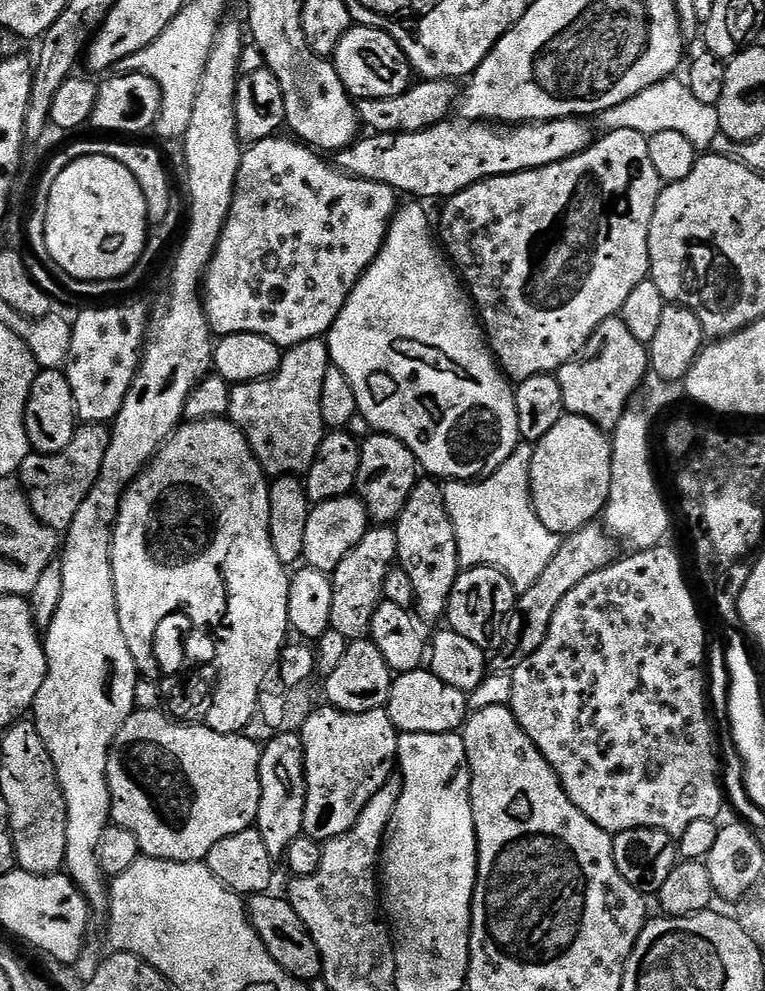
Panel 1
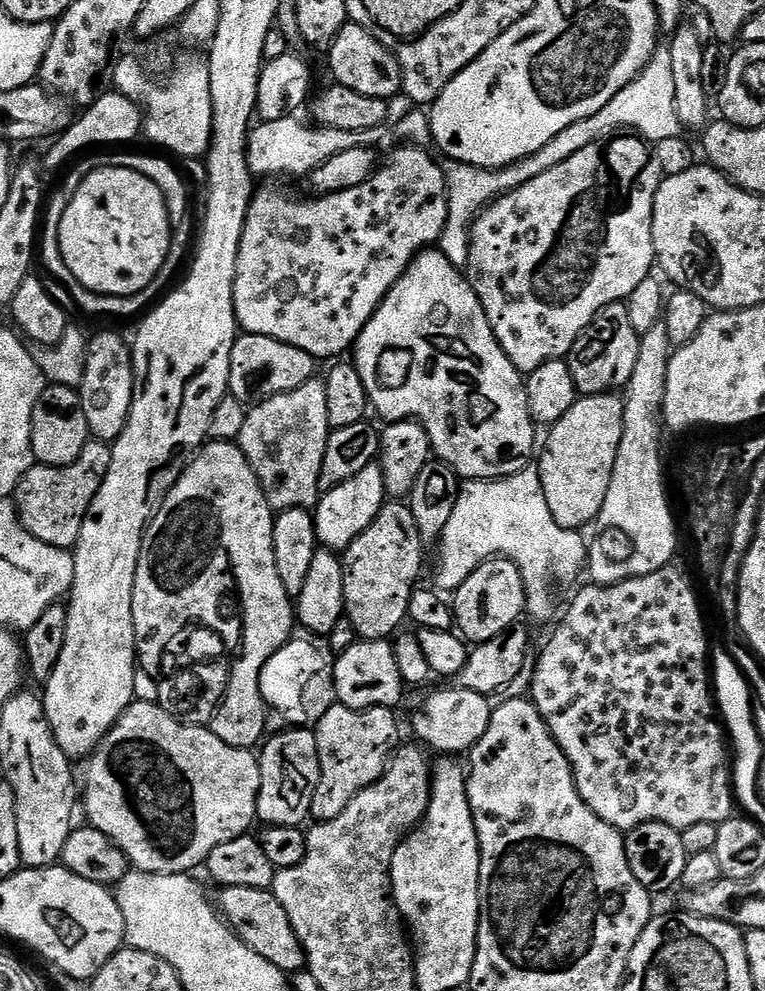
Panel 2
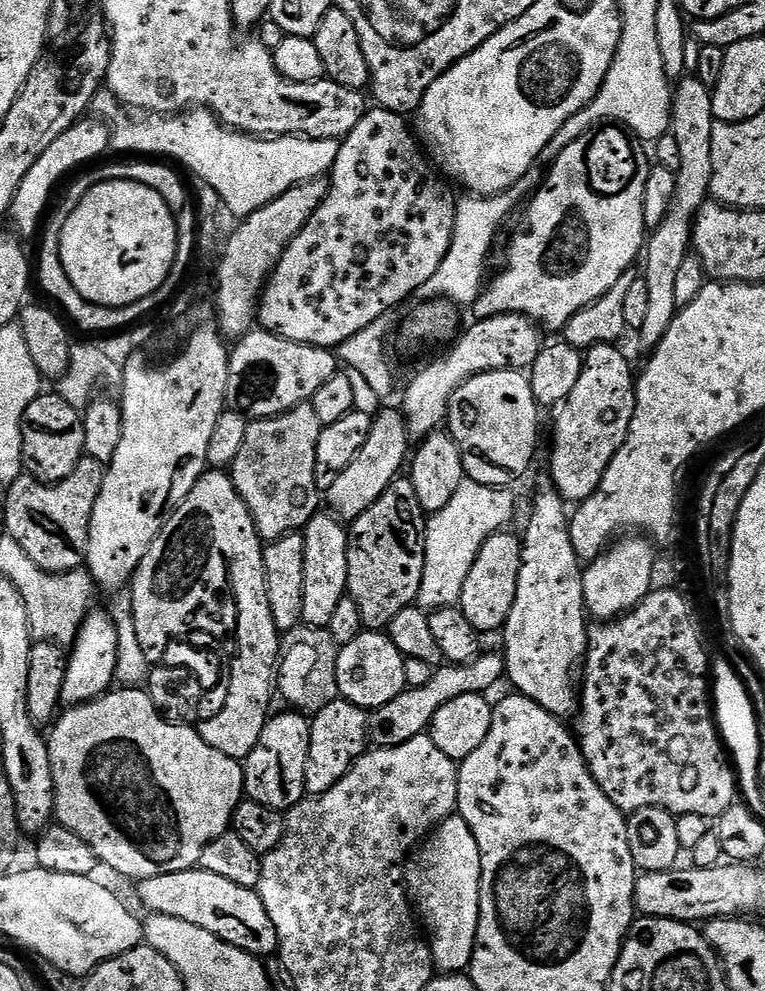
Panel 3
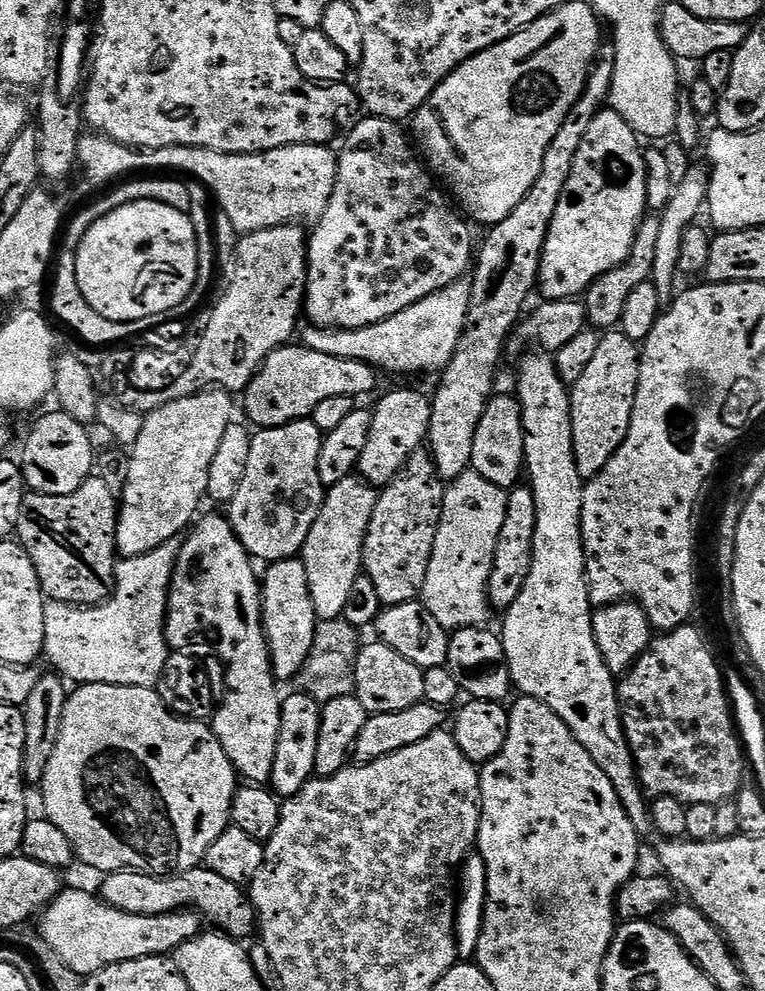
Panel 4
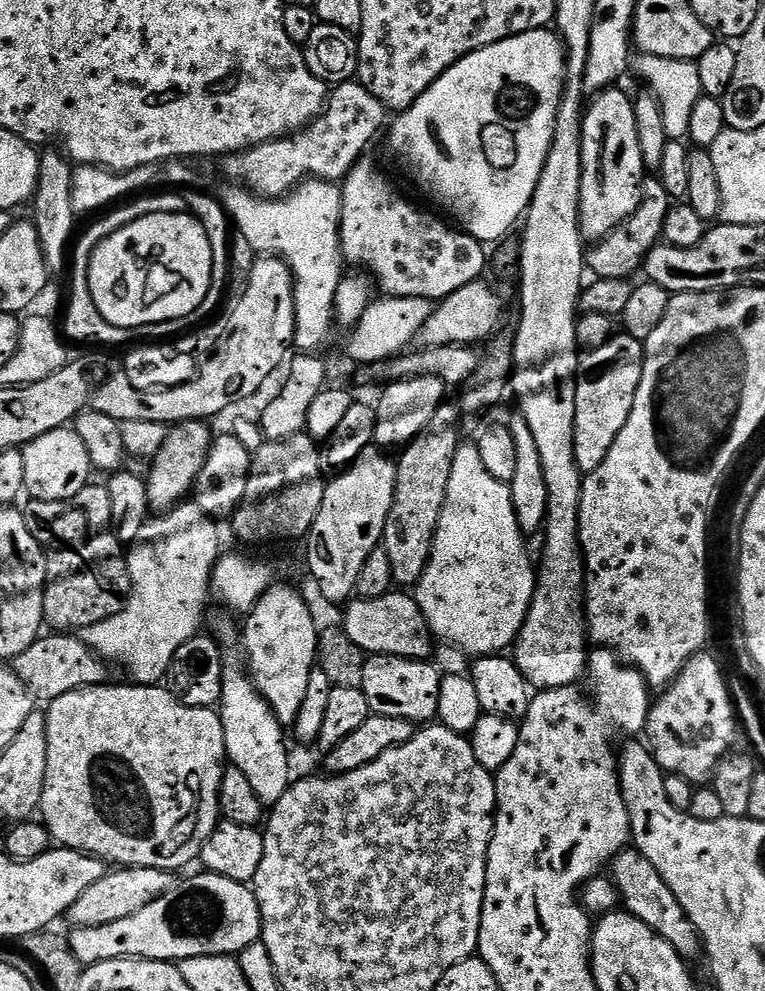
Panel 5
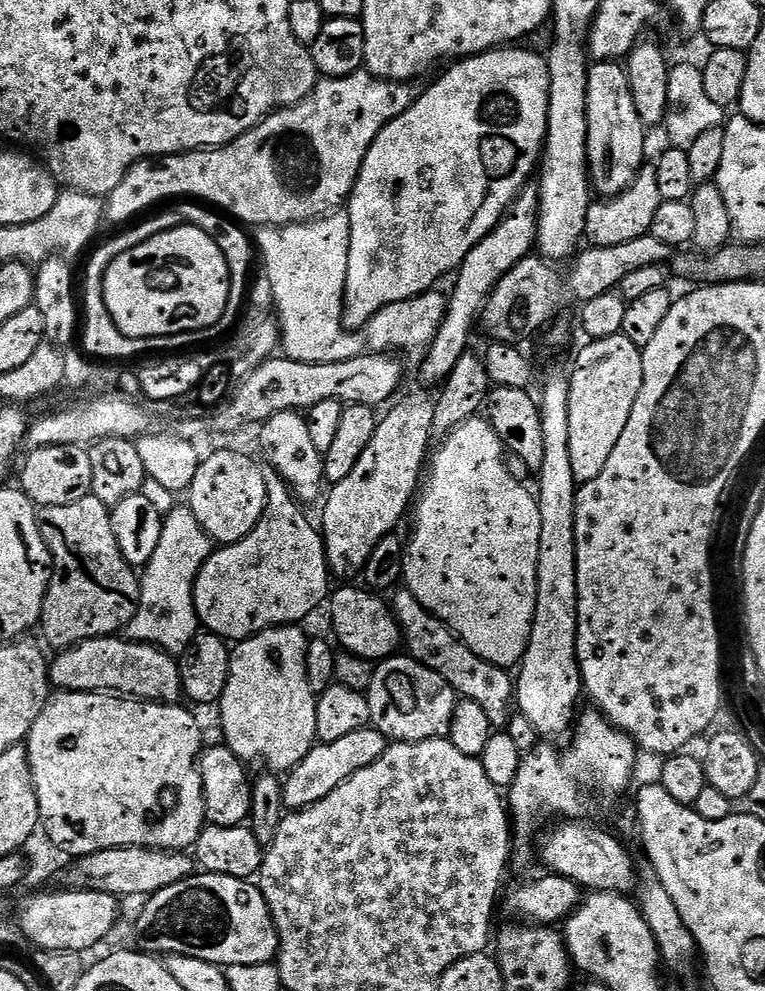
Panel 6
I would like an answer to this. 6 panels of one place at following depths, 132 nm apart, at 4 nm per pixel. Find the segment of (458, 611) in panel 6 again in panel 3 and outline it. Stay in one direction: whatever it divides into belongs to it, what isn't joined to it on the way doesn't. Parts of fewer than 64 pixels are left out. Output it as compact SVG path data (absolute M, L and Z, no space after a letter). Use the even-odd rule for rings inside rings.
M465 478L458 486L458 494L450 500L441 512L431 513L426 534L426 566L422 574L422 586L418 597L419 607L425 610L451 608L459 605L462 586L466 586L466 574L478 558L478 550L512 516L516 504L511 491L502 488L482 486Z

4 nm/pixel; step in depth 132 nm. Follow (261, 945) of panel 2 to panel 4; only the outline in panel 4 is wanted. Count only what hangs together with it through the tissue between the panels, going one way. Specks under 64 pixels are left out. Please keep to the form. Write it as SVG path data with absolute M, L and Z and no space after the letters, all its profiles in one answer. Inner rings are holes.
M203 866L179 872L177 876L147 876L145 872L110 872L103 877L104 885L98 895L111 908L122 910L135 916L165 916L168 912L195 910L205 921L208 920L223 935L237 942L247 941L247 936L255 937L258 932L256 908L249 893L234 882L214 874Z

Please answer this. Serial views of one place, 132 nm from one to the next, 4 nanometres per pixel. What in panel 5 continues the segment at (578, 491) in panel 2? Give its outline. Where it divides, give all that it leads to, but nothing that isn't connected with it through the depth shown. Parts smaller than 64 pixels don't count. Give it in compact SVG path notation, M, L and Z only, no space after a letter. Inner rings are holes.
M613 334L602 346L591 349L581 359L576 375L576 417L574 418L574 458L581 473L598 470L614 446L614 438L626 426L634 406L638 382L642 382L644 345L627 334Z

